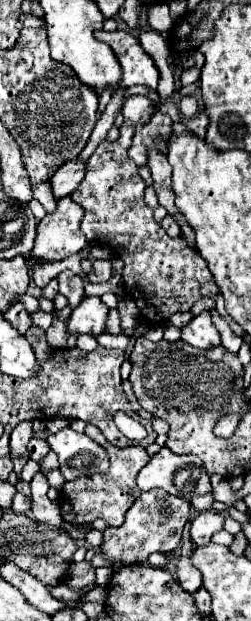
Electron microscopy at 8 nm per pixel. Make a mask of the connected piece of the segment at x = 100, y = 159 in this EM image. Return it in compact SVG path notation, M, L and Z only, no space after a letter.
M131 95L125 105L123 105L123 117L125 123L119 129L121 137L117 139L117 143L107 143L101 145L87 161L85 167L85 177L79 183L77 191L71 193L71 199L75 203L79 203L85 211L85 217L81 221L81 229L87 235L87 241L91 243L103 243L109 245L113 249L113 253L117 253L117 257L121 257L125 261L123 267L123 281L125 281L125 289L129 293L129 297L137 303L141 315L151 323L151 325L161 325L169 315L173 315L175 311L189 311L191 305L201 299L203 295L213 295L219 291L219 287L213 281L213 275L207 267L207 261L199 255L197 247L191 247L185 237L169 237L159 223L155 223L153 219L153 209L145 205L143 201L143 191L145 191L145 181L139 175L139 167L133 163L133 159L129 159L127 155L127 147L131 145L133 139L133 131L137 123L147 123L147 119L151 119L153 113L157 113L157 107L151 99L147 99L145 95Z

